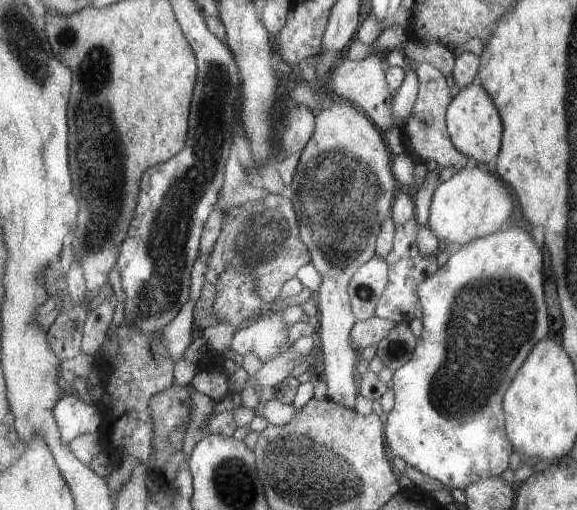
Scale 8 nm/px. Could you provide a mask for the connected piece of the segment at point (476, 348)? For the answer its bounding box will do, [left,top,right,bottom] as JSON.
[386,226,551,490]

